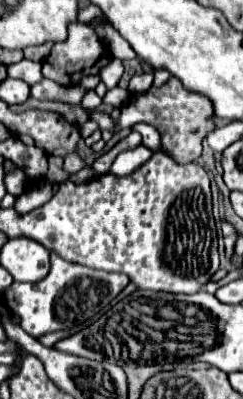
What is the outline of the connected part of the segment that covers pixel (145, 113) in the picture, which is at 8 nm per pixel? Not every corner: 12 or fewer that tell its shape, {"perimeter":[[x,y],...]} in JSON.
{"perimeter":[[171,77],[133,93],[111,117],[91,119],[111,133],[149,123],[161,151],[187,165],[215,129],[211,101]]}

